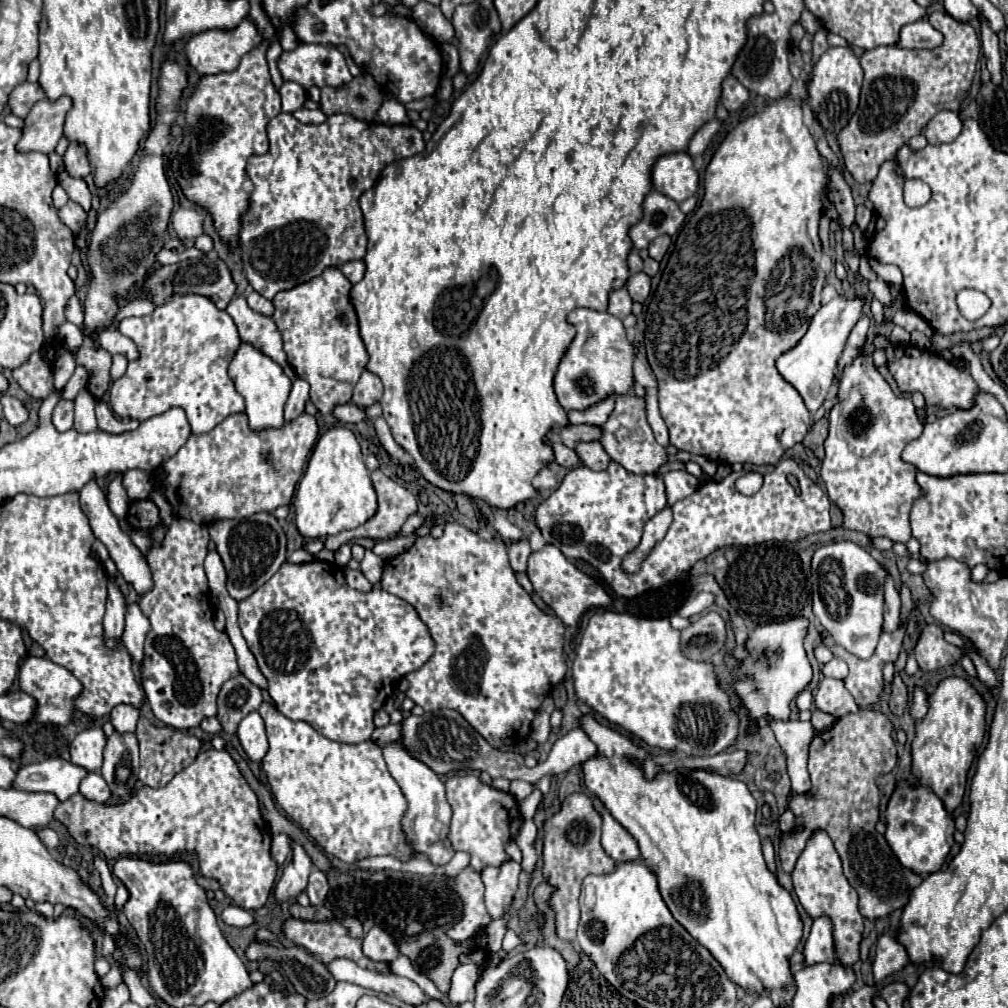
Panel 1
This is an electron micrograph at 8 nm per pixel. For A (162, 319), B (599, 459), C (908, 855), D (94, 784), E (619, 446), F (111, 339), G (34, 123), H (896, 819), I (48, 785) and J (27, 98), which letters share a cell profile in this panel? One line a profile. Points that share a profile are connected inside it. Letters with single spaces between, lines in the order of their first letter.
A
B
C H
D
E
F
G
I
J

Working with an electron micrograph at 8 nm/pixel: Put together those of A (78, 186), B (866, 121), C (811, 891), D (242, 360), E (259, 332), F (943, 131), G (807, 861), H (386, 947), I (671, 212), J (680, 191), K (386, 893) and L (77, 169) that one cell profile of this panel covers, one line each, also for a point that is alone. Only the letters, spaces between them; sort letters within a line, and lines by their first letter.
A
B
C G
D
E
F
H
I
J
K
L

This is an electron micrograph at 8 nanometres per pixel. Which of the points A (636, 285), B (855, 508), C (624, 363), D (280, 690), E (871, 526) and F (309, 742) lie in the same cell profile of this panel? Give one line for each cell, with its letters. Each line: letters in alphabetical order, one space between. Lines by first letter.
A
B E
C
D
F

